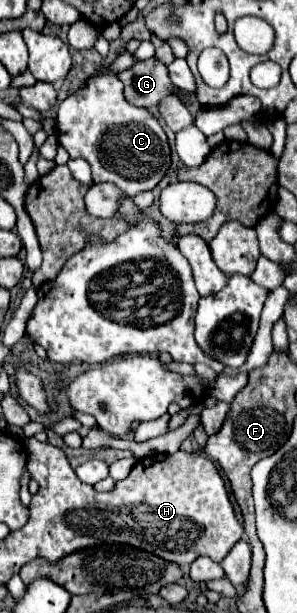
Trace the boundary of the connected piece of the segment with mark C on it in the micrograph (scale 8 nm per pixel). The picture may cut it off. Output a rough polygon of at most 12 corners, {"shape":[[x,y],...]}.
{"shape":[[115,74],[59,104],[57,140],[95,182],[153,190],[167,134]]}

